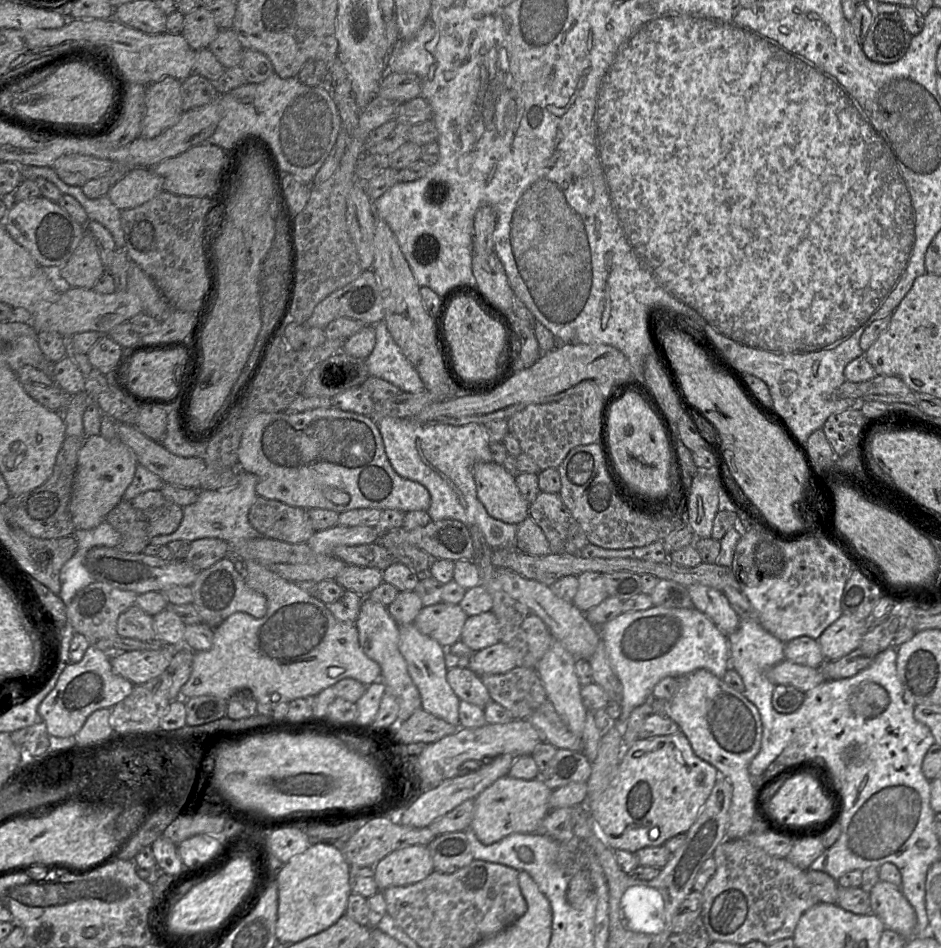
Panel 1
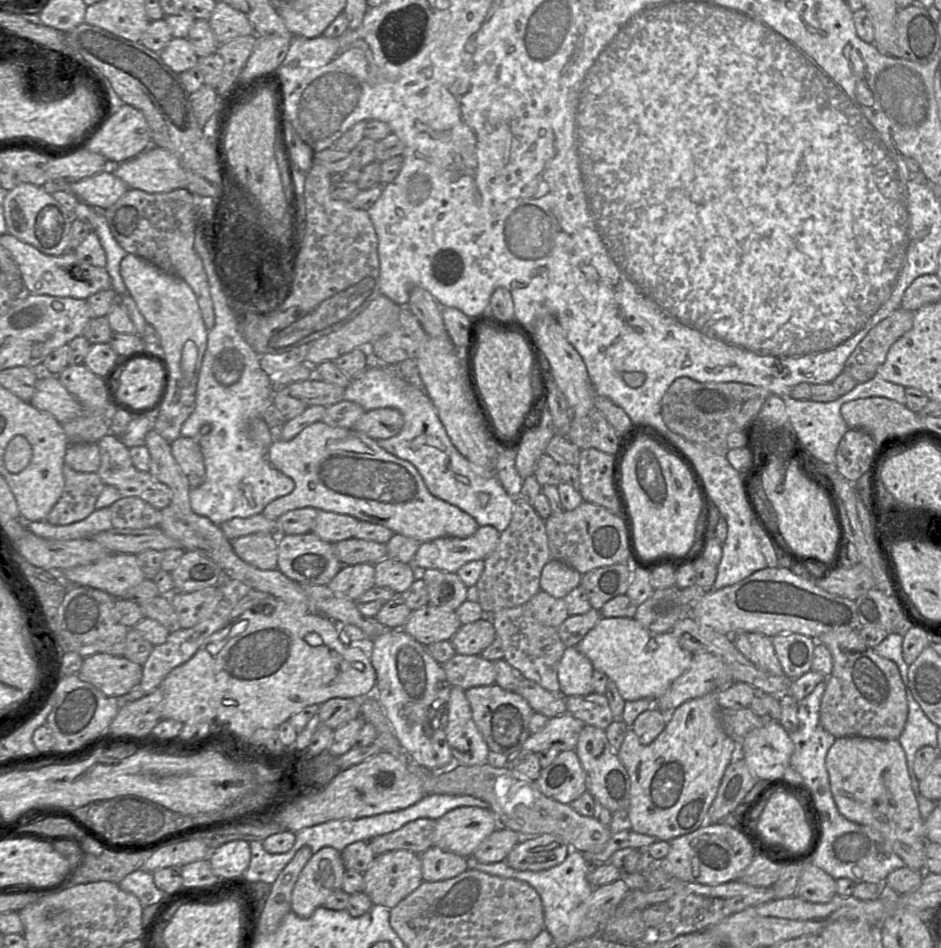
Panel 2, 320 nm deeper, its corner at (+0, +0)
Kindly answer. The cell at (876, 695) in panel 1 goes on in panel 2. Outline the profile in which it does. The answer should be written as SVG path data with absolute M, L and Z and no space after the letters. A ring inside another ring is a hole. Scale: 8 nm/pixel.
M857 630L831 631L816 639L831 652L833 669L826 679L826 689L820 704L820 723L834 737L861 736L881 739L898 739L908 715L908 704L905 685L897 665L884 657L877 655L873 648L867 646L860 638Z

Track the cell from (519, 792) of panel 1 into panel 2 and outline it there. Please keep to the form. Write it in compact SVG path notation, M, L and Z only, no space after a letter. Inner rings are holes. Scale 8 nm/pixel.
M457 807L436 820L433 846L468 857L499 827L498 818L491 809Z

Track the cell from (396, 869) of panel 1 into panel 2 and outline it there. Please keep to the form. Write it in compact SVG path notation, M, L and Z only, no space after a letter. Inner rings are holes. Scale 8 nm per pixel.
M394 850L377 855L364 875L364 893L373 905L392 909L423 882L420 854Z

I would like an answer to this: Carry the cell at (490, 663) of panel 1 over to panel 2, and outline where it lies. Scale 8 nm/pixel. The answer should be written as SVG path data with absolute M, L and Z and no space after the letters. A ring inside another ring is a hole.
M456 654L443 663L442 668L451 687L467 690L496 683L494 661L486 660L480 655Z

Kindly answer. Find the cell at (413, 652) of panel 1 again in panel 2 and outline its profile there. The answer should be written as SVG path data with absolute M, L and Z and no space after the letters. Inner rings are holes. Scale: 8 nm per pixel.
M451 687L447 711L446 737L454 763L466 766L487 763L490 750L472 718L465 690Z

